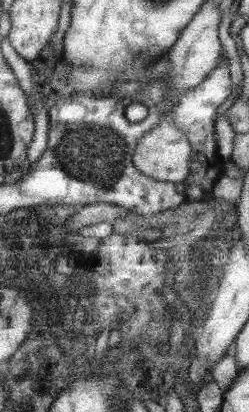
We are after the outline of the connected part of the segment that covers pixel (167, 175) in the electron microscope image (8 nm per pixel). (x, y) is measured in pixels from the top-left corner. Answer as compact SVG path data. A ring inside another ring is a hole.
M165 114L151 131L148 131L137 144L134 153L135 167L147 177L157 181L187 181L191 173L192 145L186 131L181 129L171 114Z

